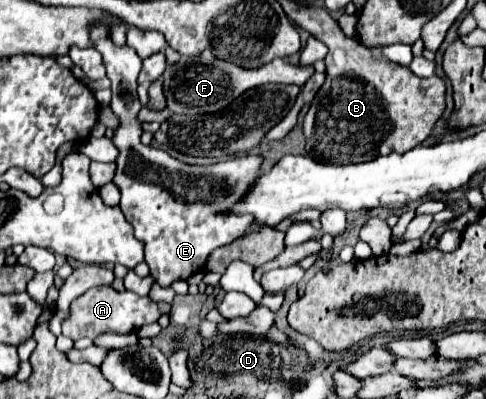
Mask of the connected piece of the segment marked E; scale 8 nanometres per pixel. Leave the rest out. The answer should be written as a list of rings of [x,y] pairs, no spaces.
[[[101,22],[89,28],[89,38],[93,48],[103,56],[113,92],[111,108],[121,120],[113,138],[113,144],[119,148],[113,184],[121,192],[121,210],[135,228],[135,238],[145,244],[145,262],[151,268],[151,276],[161,286],[171,286],[175,280],[187,280],[191,274],[199,272],[215,248],[227,246],[251,226],[251,214],[233,214],[233,218],[221,216],[247,196],[261,176],[263,156],[247,154],[211,166],[191,166],[171,158],[159,148],[143,146],[139,142],[141,124],[137,120],[141,110],[137,98],[141,58],[129,46],[115,46],[109,38],[109,28],[101,26]]]

